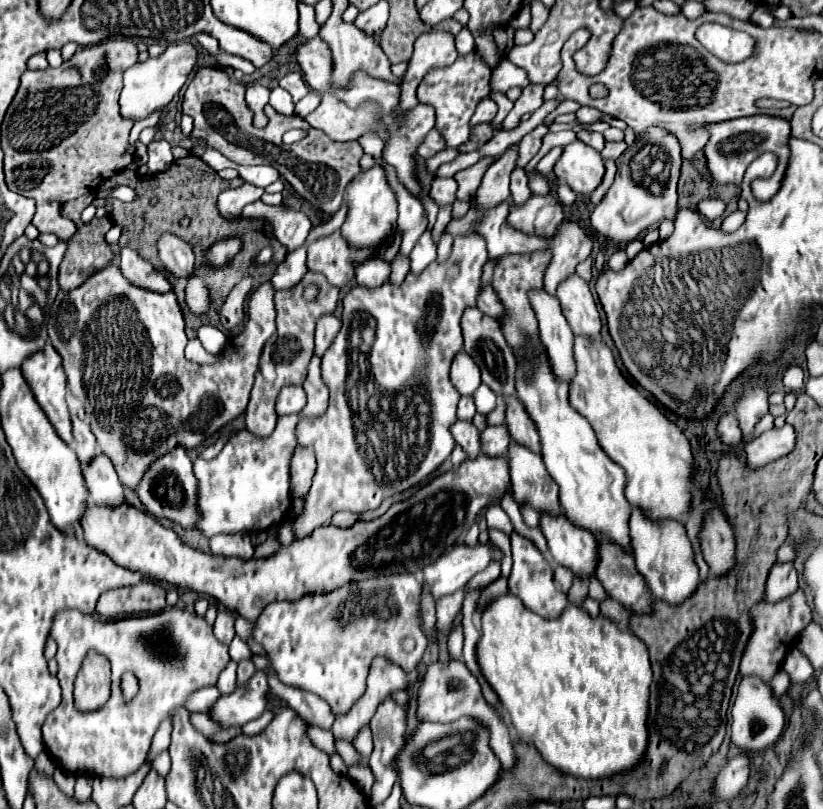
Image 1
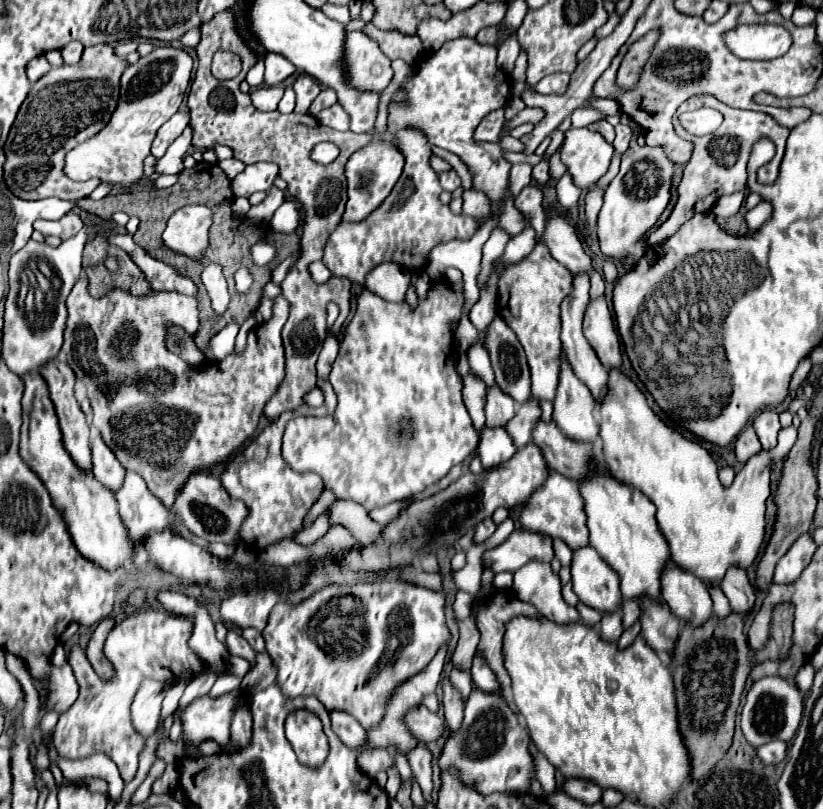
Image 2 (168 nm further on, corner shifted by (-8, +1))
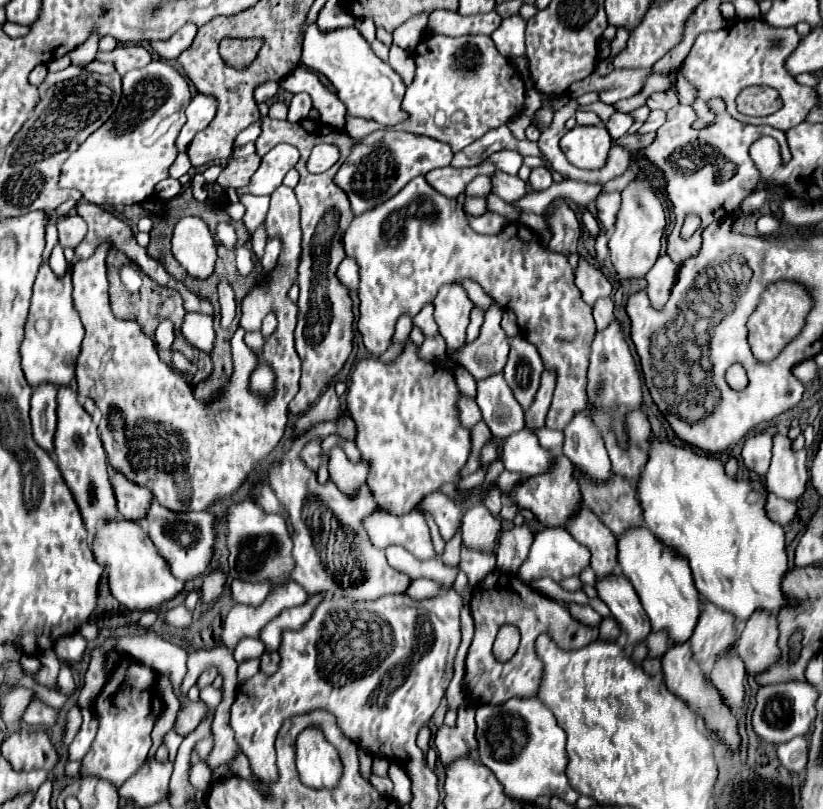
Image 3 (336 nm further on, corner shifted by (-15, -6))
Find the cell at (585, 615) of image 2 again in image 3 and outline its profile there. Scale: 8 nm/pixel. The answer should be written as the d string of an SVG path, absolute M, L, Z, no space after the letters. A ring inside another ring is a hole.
M605 617L601 621L599 629L601 629L599 639L603 639L603 641L617 641L617 637L621 635L621 629L619 629L619 625L617 625L617 621L613 617Z

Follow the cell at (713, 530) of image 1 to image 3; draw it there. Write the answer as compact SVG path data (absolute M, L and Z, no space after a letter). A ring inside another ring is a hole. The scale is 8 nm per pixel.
M755 613L739 639L737 653L745 663L745 671L751 677L757 677L765 669L773 667L781 659L781 649L777 645L779 629L777 619L771 613Z

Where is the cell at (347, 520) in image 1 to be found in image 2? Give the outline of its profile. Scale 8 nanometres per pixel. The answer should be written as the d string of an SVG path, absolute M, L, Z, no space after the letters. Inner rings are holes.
M394 502L394 504L388 504L388 506L384 506L384 508L376 508L376 510L370 510L368 512L368 516L374 520L374 522L378 522L380 526L384 526L386 522L390 522L396 514L398 514L398 510L400 508L404 508L406 506L406 502Z

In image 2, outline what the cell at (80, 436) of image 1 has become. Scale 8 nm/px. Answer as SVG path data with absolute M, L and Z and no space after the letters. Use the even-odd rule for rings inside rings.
M100 436L92 440L92 474L112 492L120 488L126 474L126 470L120 466L120 462Z

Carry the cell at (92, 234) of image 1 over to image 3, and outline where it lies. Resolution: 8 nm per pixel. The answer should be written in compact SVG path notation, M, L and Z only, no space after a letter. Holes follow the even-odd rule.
M111 249L109 251L109 257L107 257L107 275L109 275L109 283L111 283L111 309L113 309L113 315L119 317L119 319L131 319L131 321L139 321L141 325L145 321L149 321L149 317L163 317L163 315L185 315L185 309L183 309L183 299L179 297L179 293L175 289L167 289L167 287L161 287L159 283L151 281L147 275L143 275L143 285L139 289L139 293L129 293L121 279L119 279L119 271L123 265L129 265L127 257L117 251L117 249Z

